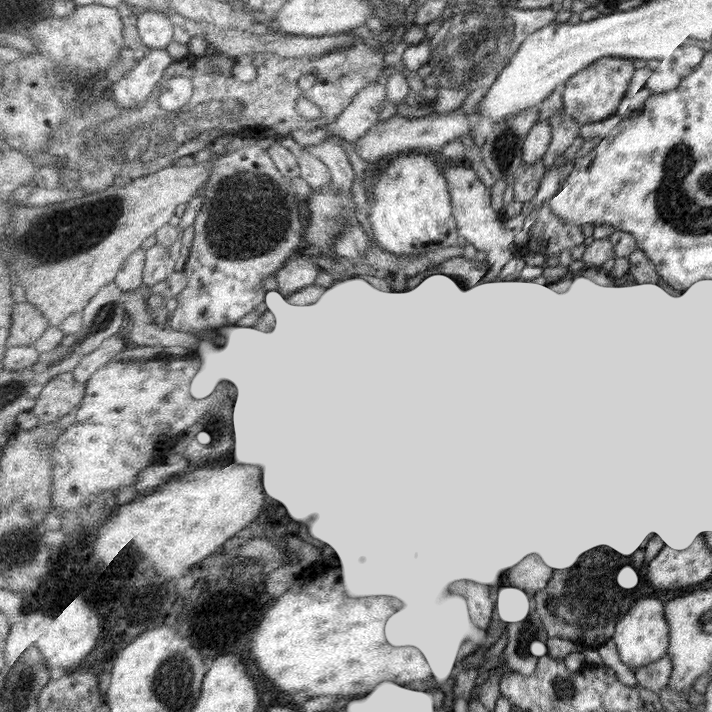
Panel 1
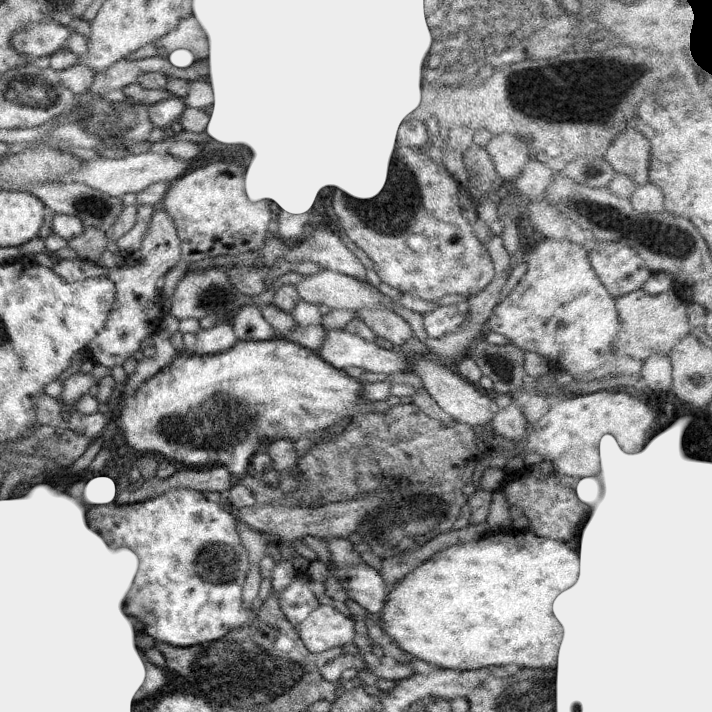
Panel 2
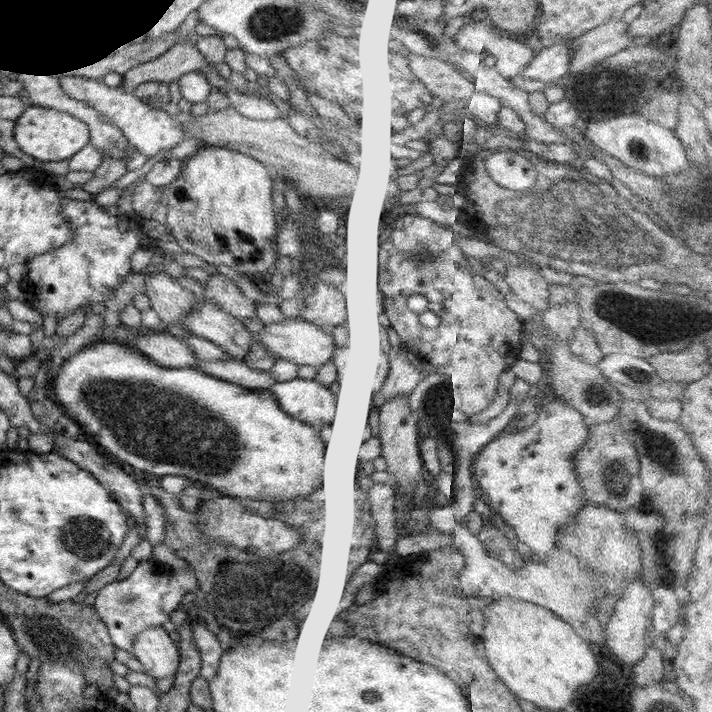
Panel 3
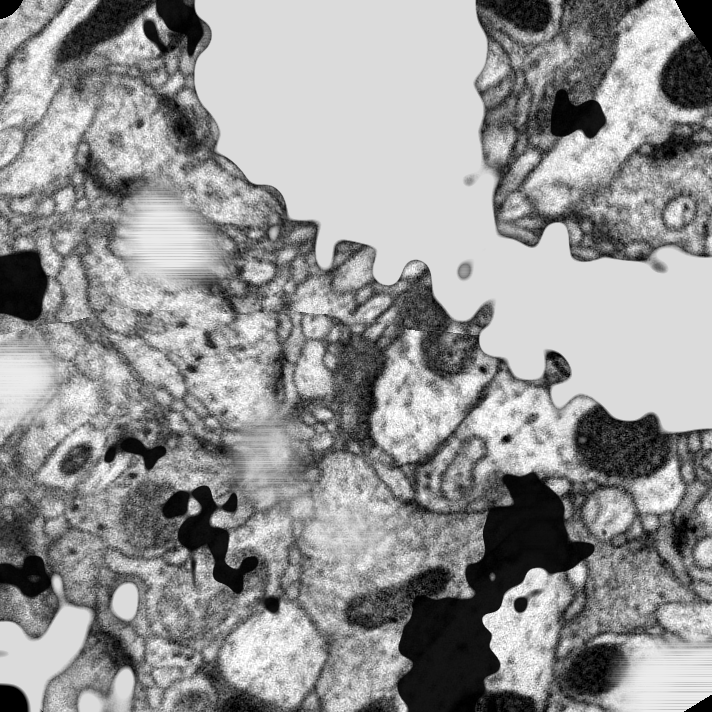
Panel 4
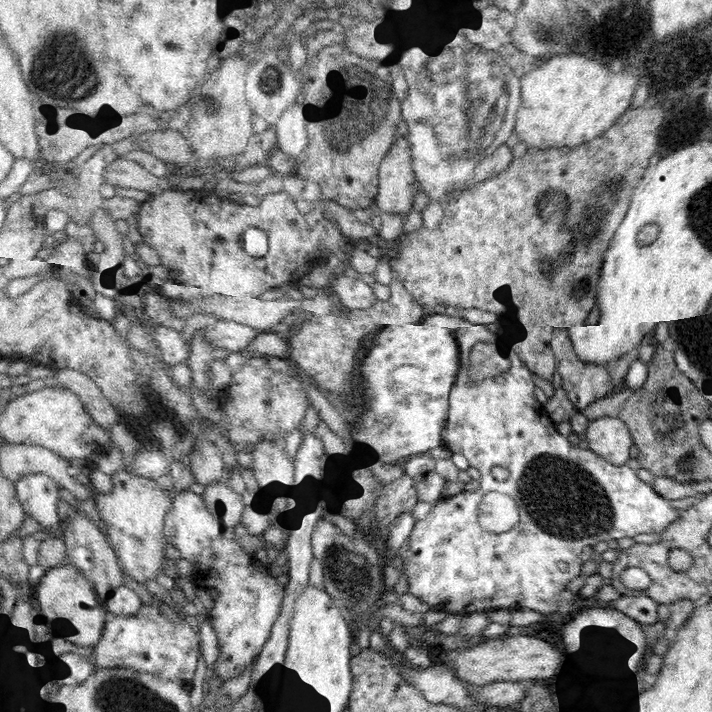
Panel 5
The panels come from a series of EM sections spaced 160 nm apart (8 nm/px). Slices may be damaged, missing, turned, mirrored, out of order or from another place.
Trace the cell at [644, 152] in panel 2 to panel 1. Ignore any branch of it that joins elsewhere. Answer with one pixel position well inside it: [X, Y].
[30, 326]

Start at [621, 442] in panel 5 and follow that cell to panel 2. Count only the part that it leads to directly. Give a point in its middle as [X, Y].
[324, 630]

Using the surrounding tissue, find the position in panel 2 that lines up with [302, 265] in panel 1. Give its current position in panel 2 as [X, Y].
[347, 256]

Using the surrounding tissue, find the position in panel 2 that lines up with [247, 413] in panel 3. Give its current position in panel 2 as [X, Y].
[286, 368]

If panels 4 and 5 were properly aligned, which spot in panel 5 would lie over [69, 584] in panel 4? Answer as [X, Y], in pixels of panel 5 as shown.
[367, 4]

